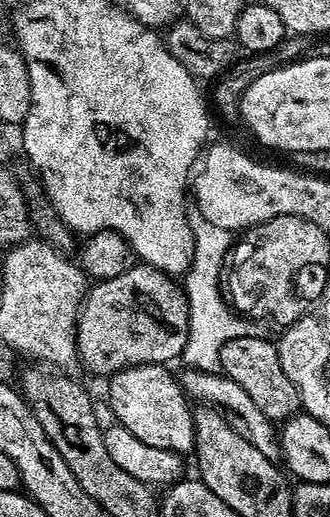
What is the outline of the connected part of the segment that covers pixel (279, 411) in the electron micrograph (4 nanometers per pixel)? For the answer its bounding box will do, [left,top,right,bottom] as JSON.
[219,334,300,424]

